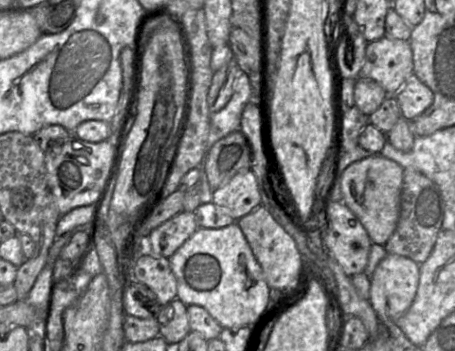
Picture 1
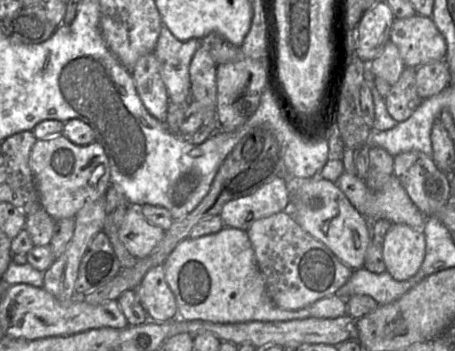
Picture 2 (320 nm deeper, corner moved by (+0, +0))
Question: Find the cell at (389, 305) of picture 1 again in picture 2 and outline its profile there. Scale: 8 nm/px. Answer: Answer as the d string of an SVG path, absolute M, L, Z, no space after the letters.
M392 224L382 247L386 271L397 281L410 279L423 263L425 248L423 231L406 224Z

